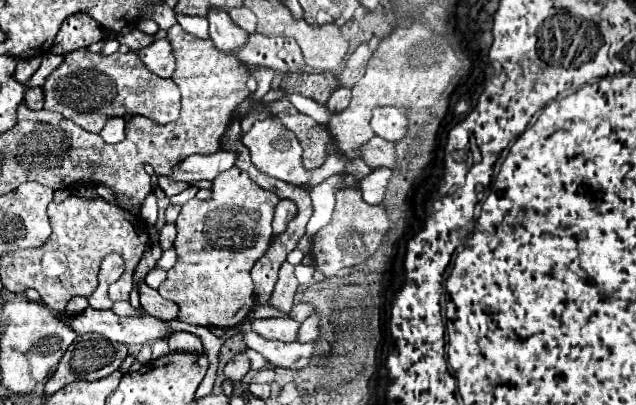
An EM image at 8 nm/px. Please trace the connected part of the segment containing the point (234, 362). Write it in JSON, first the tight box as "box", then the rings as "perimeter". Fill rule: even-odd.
{"box":[224,355,250,389],"perimeter":[[[236,355],[234,359],[230,359],[230,361],[226,363],[226,367],[224,367],[224,379],[232,381],[232,385],[234,385],[236,389],[242,389],[240,381],[242,381],[242,377],[248,373],[248,369],[250,369],[250,361],[248,361],[244,355]]]}

